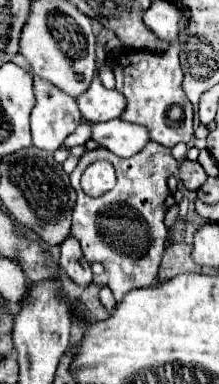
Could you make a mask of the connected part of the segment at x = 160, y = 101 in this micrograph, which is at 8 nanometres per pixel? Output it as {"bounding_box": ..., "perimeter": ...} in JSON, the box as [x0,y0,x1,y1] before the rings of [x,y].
{"bounding_box":[109,44,195,148],"perimeter":[[[171,44],[167,52],[143,52],[141,62],[129,62],[129,56],[125,52],[119,52],[111,62],[109,68],[113,68],[117,90],[125,96],[127,106],[121,114],[123,120],[129,120],[133,124],[145,126],[149,130],[149,138],[153,142],[159,142],[167,148],[189,142],[195,130],[195,110],[189,98],[183,92],[183,72],[179,64],[179,46]]]}

